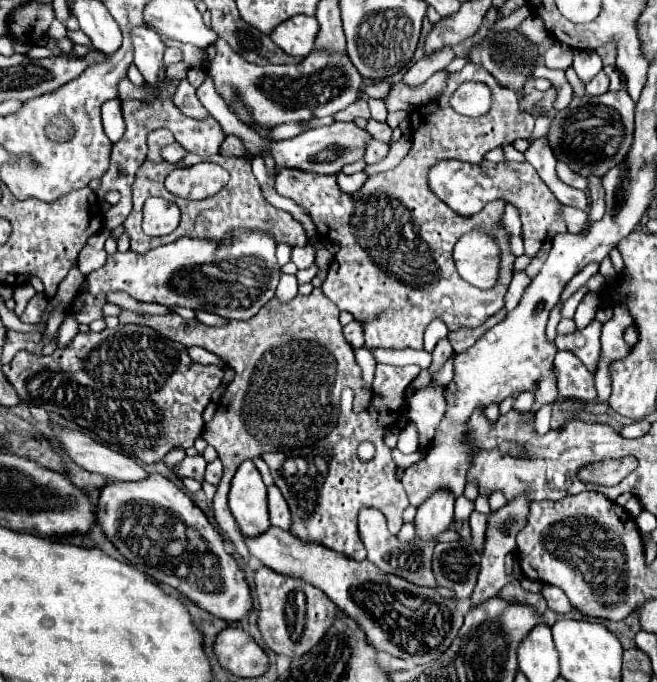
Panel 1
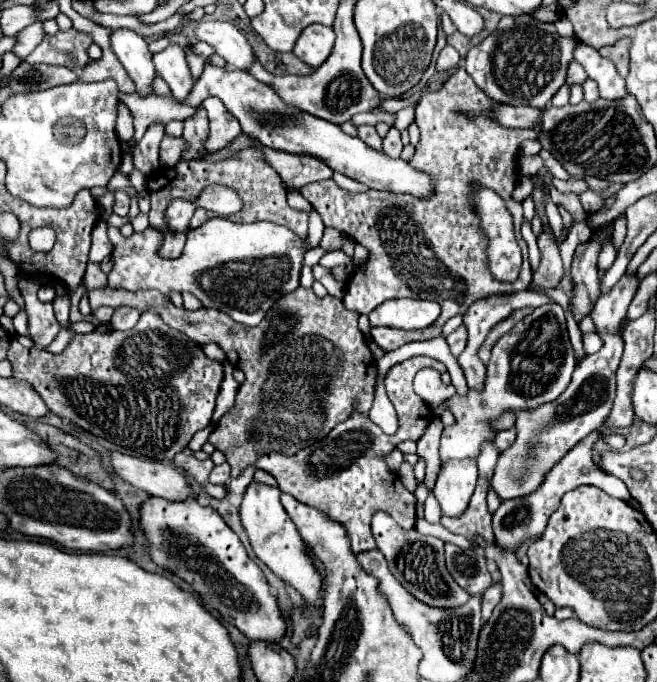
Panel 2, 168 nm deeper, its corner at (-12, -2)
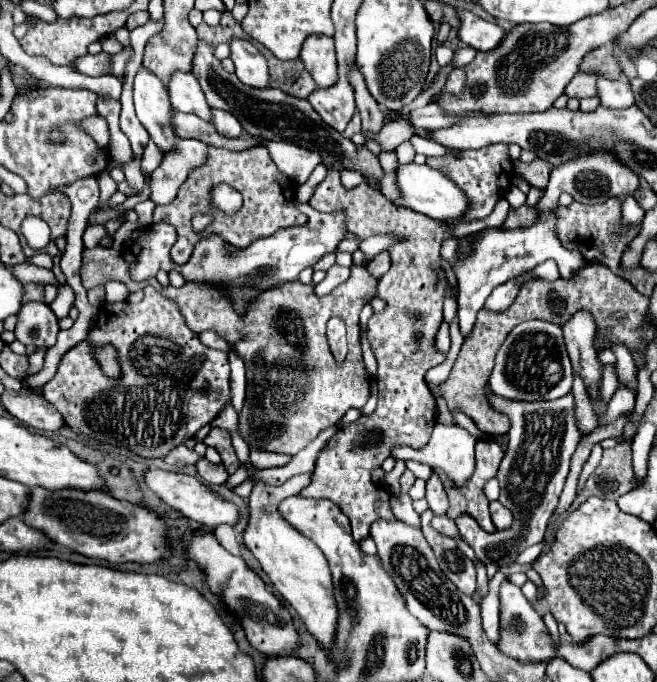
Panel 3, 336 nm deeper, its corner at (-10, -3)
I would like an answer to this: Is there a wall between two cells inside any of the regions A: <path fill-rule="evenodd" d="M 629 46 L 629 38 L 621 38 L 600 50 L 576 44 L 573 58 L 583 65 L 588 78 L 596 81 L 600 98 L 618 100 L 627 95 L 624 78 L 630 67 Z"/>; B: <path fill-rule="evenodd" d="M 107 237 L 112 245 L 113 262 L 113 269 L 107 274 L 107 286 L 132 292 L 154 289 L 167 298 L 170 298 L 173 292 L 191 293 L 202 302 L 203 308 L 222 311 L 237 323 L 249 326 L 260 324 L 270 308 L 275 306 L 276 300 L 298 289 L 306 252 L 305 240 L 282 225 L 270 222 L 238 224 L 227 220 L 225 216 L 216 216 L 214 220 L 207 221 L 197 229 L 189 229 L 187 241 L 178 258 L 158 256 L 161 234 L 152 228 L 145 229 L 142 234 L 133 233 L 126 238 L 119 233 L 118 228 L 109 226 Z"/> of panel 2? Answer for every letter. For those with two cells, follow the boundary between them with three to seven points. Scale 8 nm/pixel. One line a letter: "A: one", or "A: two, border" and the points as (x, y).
A: two, border (599, 50), (614, 65), (616, 71), (623, 78)
B: one

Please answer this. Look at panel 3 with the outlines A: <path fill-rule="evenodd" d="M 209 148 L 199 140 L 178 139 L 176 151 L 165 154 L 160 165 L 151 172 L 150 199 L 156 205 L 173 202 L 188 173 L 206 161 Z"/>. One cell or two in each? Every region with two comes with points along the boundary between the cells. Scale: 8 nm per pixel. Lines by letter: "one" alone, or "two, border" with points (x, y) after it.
A: one

